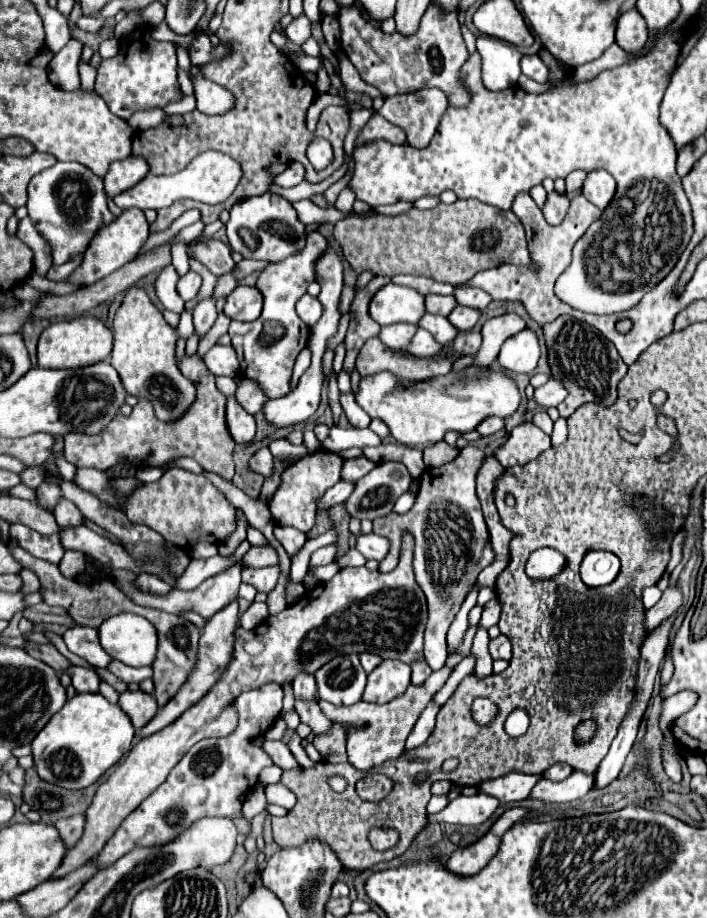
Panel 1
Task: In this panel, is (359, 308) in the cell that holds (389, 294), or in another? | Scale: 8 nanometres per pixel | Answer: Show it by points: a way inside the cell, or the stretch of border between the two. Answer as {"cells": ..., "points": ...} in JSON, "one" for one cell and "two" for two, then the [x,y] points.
{"cells":"two","points":[[381,326],[370,317],[368,311],[369,302],[378,289],[392,282]]}

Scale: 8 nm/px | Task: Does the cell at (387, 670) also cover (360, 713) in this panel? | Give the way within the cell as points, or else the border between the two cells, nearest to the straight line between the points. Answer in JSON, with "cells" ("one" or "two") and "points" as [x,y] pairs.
{"cells":"two","points":[[362,700],[370,703],[389,703],[390,701],[392,701],[392,699],[396,699],[397,696],[402,696],[411,684]]}

